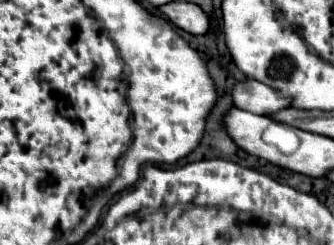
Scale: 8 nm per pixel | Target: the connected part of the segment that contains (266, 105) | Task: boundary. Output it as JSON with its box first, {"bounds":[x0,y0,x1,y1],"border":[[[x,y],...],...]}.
{"bounds":[232,79,292,115],"border":[[[256,79],[238,83],[232,91],[232,99],[238,109],[250,111],[254,115],[274,115],[276,111],[288,109],[292,105],[292,99],[288,99],[286,95],[280,95],[276,89]]]}

